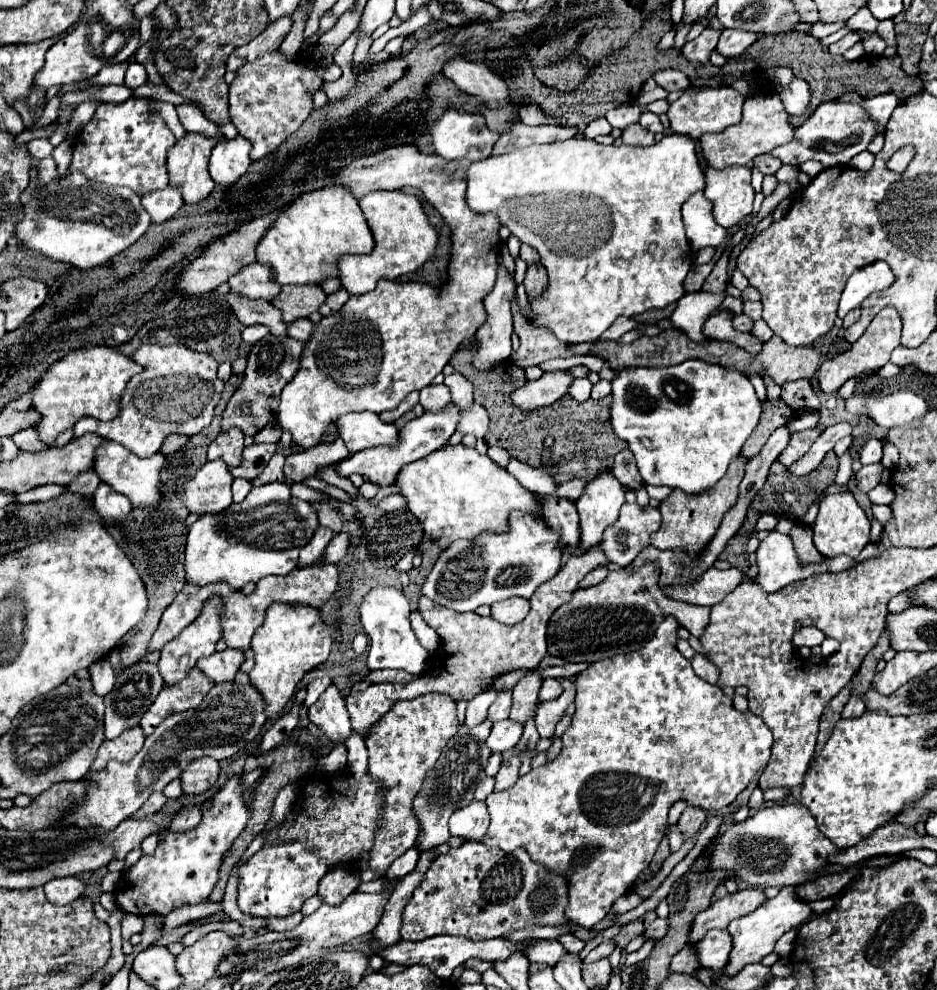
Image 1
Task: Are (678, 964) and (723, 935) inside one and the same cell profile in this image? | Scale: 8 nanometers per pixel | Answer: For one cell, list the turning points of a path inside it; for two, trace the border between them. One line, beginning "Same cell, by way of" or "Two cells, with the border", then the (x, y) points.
Two cells, with the border (693, 945), (701, 970)

